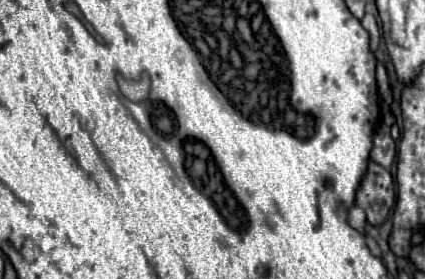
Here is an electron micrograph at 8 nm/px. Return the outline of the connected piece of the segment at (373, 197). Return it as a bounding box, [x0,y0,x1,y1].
[355,161,395,225]

